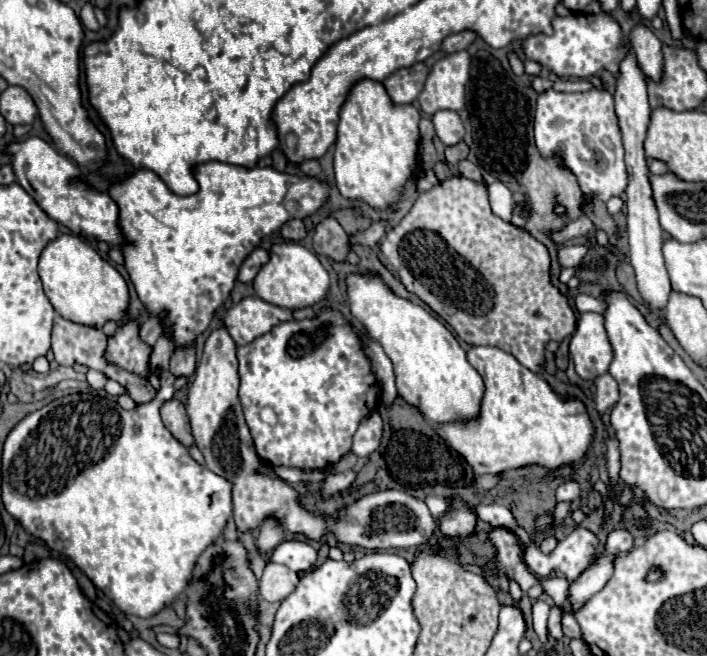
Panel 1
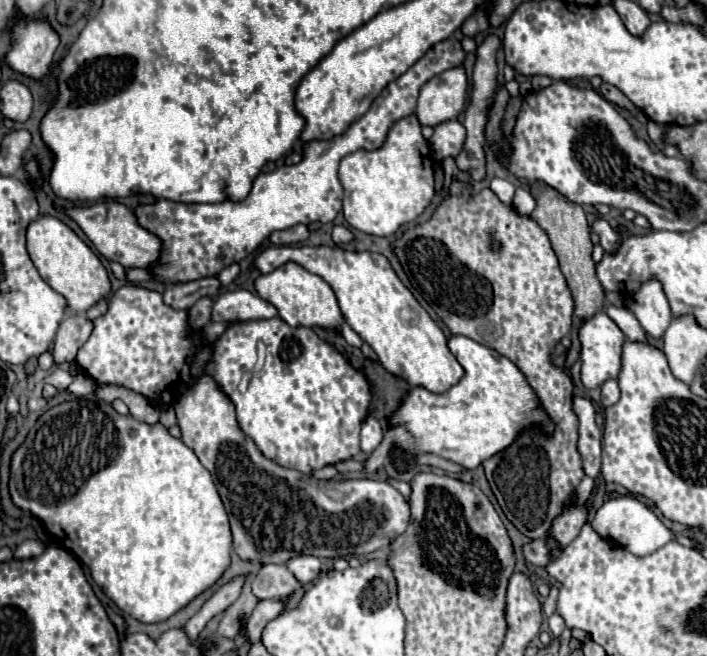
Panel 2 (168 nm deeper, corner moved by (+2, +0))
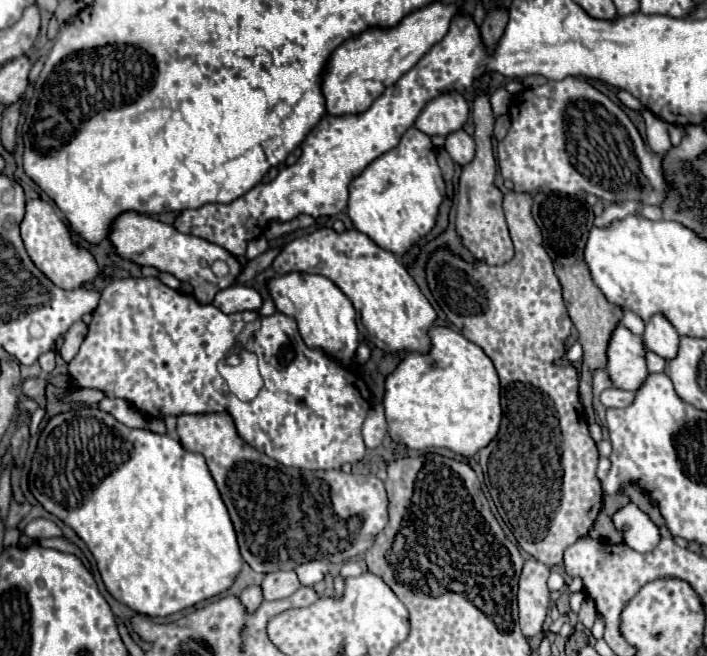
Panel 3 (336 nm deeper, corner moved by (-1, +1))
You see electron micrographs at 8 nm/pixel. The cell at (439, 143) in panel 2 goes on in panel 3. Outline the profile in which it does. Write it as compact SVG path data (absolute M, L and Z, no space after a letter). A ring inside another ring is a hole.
M463 129L453 131L445 137L445 151L451 155L451 159L459 165L465 165L473 159L475 155L475 143L473 137L469 133L465 133Z

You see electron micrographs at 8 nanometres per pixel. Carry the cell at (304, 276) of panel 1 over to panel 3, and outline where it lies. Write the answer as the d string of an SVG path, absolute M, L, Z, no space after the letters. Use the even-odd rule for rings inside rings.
M289 273L277 275L267 281L267 291L277 307L277 311L295 317L299 325L299 335L307 347L321 347L329 353L329 357L337 359L345 367L355 367L351 357L355 355L359 343L359 331L355 323L355 309L345 293L327 277L323 275L309 275L309 273Z

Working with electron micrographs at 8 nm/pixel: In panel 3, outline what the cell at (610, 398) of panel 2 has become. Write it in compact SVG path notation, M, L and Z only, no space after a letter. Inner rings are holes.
M605 389L601 393L601 403L605 407L627 407L633 401L633 391L623 391L623 389Z

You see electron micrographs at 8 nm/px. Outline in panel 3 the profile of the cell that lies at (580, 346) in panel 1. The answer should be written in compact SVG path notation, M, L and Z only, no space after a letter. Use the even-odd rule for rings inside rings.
M617 323L609 339L605 371L615 387L627 391L637 391L647 377L643 341L623 323Z

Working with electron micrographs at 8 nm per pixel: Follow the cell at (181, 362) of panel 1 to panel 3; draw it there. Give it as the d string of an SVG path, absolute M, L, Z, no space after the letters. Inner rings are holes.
M125 211L125 213L121 213L111 223L109 241L111 241L115 253L121 259L133 261L133 263L139 263L139 265L141 265L141 261L145 261L145 265L151 265L151 267L155 267L159 271L165 271L165 273L175 275L181 281L191 283L193 289L195 289L195 293L197 293L195 299L201 305L213 303L213 297L217 295L217 291L233 285L235 277L241 271L241 265L237 263L237 259L233 255L229 255L223 247L219 247L215 243L209 243L205 239L199 239L195 235L179 233L177 229L173 229L173 225L165 225L161 221L151 219L149 215L135 213L135 211ZM215 259L221 259L221 261L225 261L229 265L229 275L225 275L225 277L219 279L213 273L211 267L213 267Z

